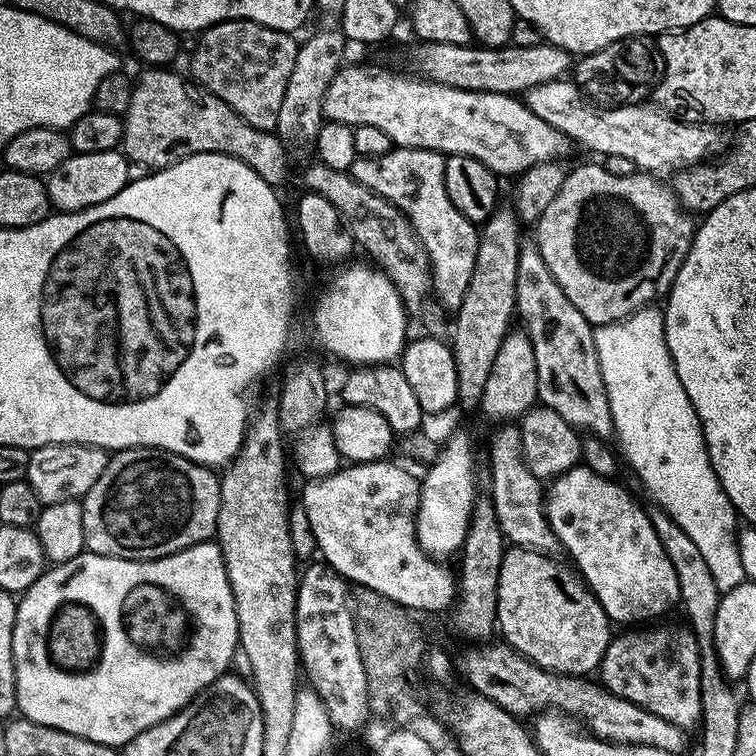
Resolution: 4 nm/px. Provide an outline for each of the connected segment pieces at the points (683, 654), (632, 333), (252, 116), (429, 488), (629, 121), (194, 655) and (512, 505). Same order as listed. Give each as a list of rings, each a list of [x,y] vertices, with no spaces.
[[[668,622],[624,630],[621,636],[620,633],[613,635],[606,654],[600,660],[598,680],[618,698],[626,698],[626,702],[634,702],[639,708],[650,710],[650,714],[658,714],[658,718],[674,722],[674,726],[692,730],[700,723],[700,651],[696,645],[696,635],[683,623],[664,623]]]
[[[656,306],[639,308],[625,320],[599,325],[594,335],[598,362],[612,411],[614,440],[620,443],[619,455],[626,461],[627,467],[629,464],[636,471],[637,478],[652,495],[651,503],[670,514],[670,518],[674,518],[674,522],[678,522],[678,526],[682,526],[686,535],[697,544],[702,558],[706,558],[706,566],[710,566],[710,574],[721,594],[734,590],[734,586],[738,586],[746,578],[737,540],[738,513],[726,490],[722,490],[718,474],[714,474],[700,419],[686,390],[682,390],[682,382],[678,378],[678,370],[666,342],[663,311]]]
[[[224,20],[199,33],[200,41],[192,52],[191,79],[222,98],[250,126],[275,132],[286,82],[294,70],[296,38],[293,33],[279,32],[253,20]]]
[[[456,432],[439,449],[435,460],[427,465],[428,473],[420,480],[420,501],[416,511],[416,537],[420,549],[427,556],[441,562],[447,561],[447,556],[455,557],[461,551],[471,526],[471,512],[476,496],[476,465],[478,456],[472,453],[472,440],[464,432]]]
[[[561,78],[534,86],[523,93],[522,99],[530,111],[542,118],[542,122],[550,122],[550,126],[567,136],[573,145],[581,144],[592,152],[600,152],[601,157],[618,154],[622,158],[630,158],[637,169],[652,174],[659,173],[659,168],[676,170],[681,166],[701,163],[715,157],[725,147],[724,136],[720,133],[723,131],[719,127],[689,124],[655,106],[644,108],[648,106],[643,103],[595,108],[584,101],[584,96],[582,89],[571,79]]]
[[[219,543],[195,544],[181,552],[163,556],[157,560],[127,560],[117,556],[99,556],[87,550],[70,558],[70,562],[52,564],[19,597],[14,622],[14,670],[16,671],[16,706],[19,715],[35,724],[57,728],[90,742],[119,749],[134,737],[150,730],[158,722],[170,718],[196,697],[203,688],[225,675],[233,667],[232,659],[238,649],[238,614],[234,606],[234,594]]]
[[[500,426],[488,444],[486,461],[493,478],[491,496],[501,532],[509,545],[517,548],[532,548],[536,552],[555,553],[560,548],[560,540],[548,521],[544,509],[545,485],[530,470],[522,454],[522,438],[519,427]]]

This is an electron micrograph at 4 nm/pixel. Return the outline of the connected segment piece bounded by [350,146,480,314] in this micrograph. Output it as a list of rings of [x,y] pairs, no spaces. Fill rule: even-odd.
[[[393,146],[386,154],[381,156],[362,156],[357,158],[350,169],[352,176],[362,182],[362,186],[370,186],[370,190],[374,190],[382,198],[386,198],[394,206],[398,206],[398,210],[402,210],[402,214],[406,214],[406,218],[410,222],[410,226],[414,226],[414,230],[418,234],[418,238],[422,242],[422,246],[426,250],[426,254],[430,258],[430,266],[432,267],[432,290],[436,293],[436,299],[440,301],[440,305],[449,313],[455,314],[459,307],[462,306],[462,300],[466,295],[467,286],[470,285],[471,275],[474,273],[474,262],[477,257],[478,242],[480,233],[477,225],[471,220],[467,220],[465,216],[458,210],[458,206],[454,206],[454,202],[450,202],[450,194],[446,194],[446,156],[445,153],[435,152],[434,150],[426,150],[425,148],[402,148]]]

